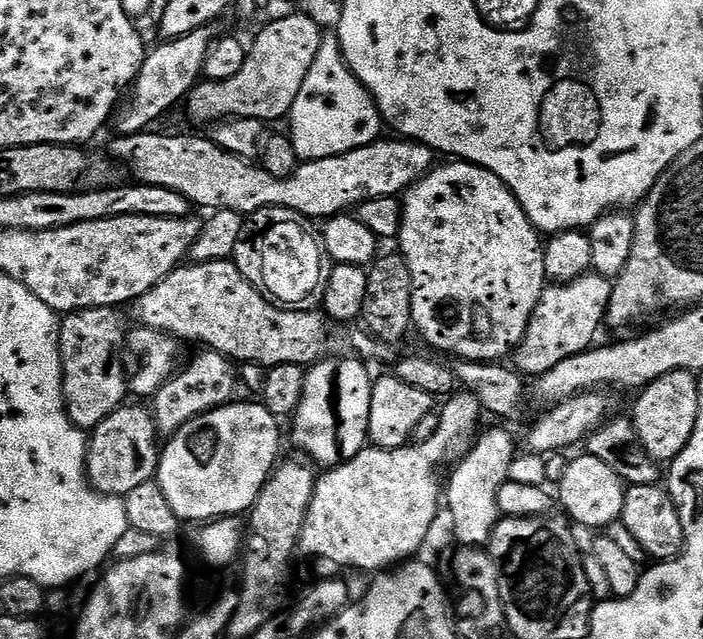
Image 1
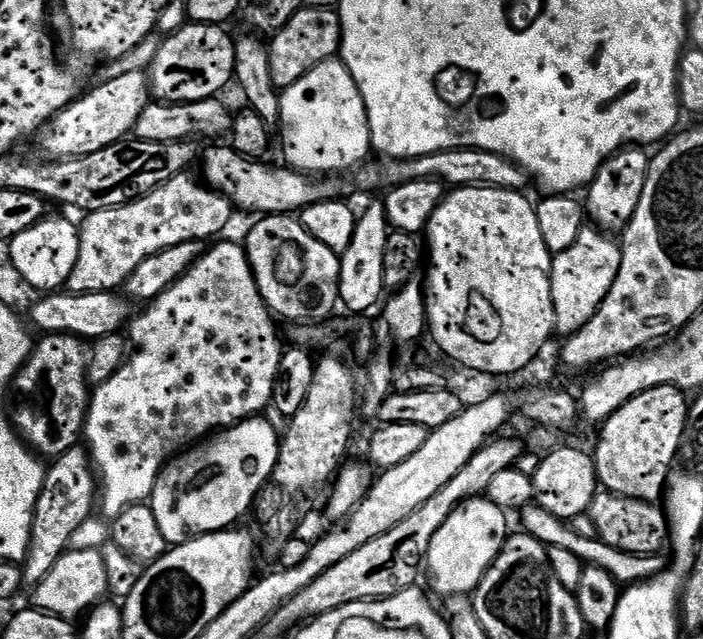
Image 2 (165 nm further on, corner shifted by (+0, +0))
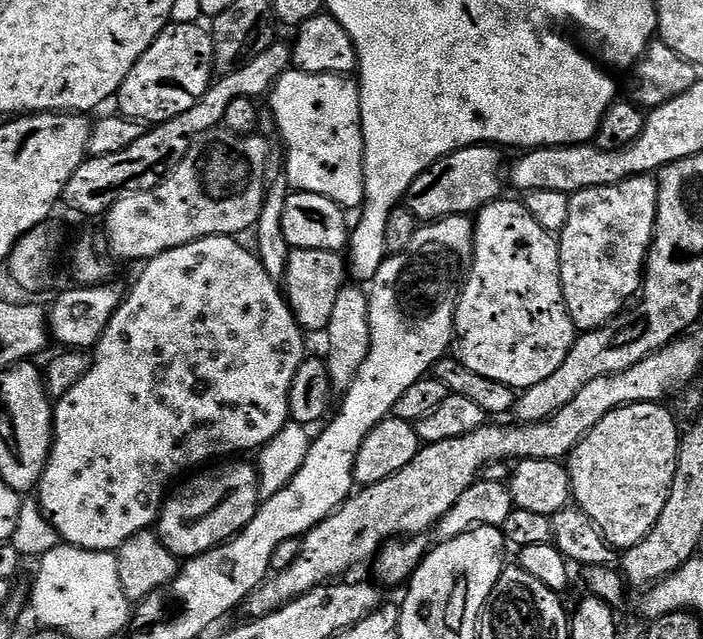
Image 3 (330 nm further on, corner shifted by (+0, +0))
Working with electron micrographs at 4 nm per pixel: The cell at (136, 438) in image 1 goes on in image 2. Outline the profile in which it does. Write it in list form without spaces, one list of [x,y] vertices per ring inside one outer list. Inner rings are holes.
[[[77,446],[66,454],[55,457],[47,465],[42,490],[38,494],[36,510],[32,515],[32,542],[23,561],[24,583],[35,586],[43,582],[46,574],[54,570],[54,562],[63,556],[72,536],[93,515],[98,504],[98,477],[92,466],[87,447]]]

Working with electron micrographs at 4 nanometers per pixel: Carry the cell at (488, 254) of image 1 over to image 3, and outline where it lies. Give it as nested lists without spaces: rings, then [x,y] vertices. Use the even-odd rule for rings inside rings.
[[[501,198],[475,213],[472,262],[456,302],[454,348],[460,351],[457,352],[458,359],[474,370],[474,374],[482,374],[482,378],[494,378],[494,382],[523,390],[538,386],[538,382],[550,378],[550,374],[562,366],[577,335],[578,329],[564,305],[557,237],[542,230],[542,226],[530,218],[530,210],[526,210],[519,199]]]

